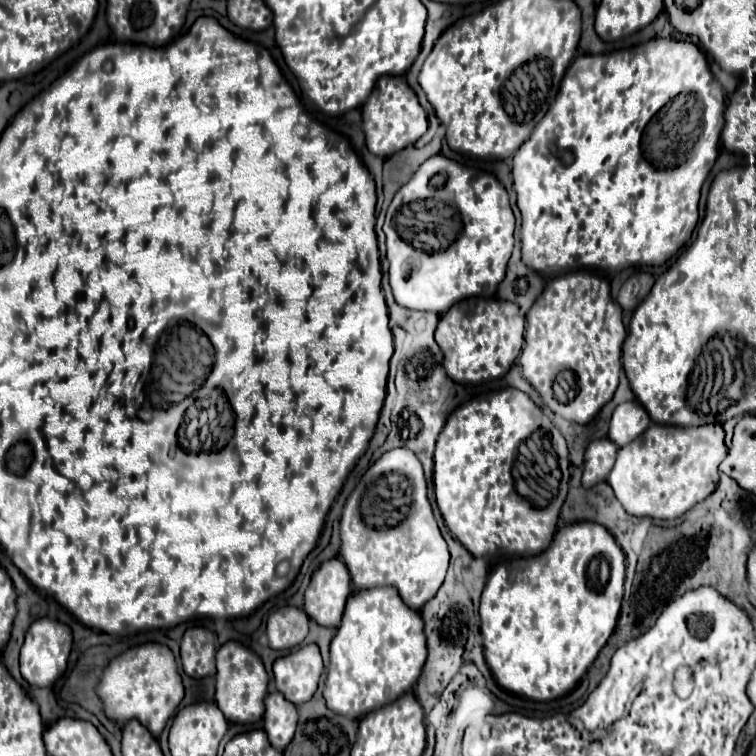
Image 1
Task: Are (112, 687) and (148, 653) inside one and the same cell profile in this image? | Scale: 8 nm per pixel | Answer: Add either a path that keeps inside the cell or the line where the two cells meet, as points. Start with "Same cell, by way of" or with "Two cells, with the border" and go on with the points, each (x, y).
Same cell, by way of (126, 663)

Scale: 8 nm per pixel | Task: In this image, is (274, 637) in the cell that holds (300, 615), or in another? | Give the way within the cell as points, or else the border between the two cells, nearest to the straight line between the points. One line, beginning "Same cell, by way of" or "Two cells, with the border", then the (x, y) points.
Same cell, by way of (283, 643)

